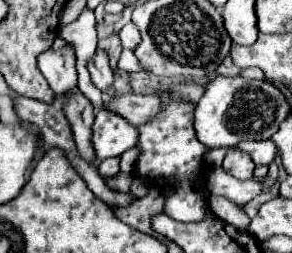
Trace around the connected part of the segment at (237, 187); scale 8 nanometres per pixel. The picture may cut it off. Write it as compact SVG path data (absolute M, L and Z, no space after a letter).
M220 167L212 169L212 173L208 173L206 187L212 195L228 197L230 201L234 201L238 205L246 205L250 199L254 199L256 195L266 191L264 181L258 181L258 179L240 181L240 179L224 173Z

